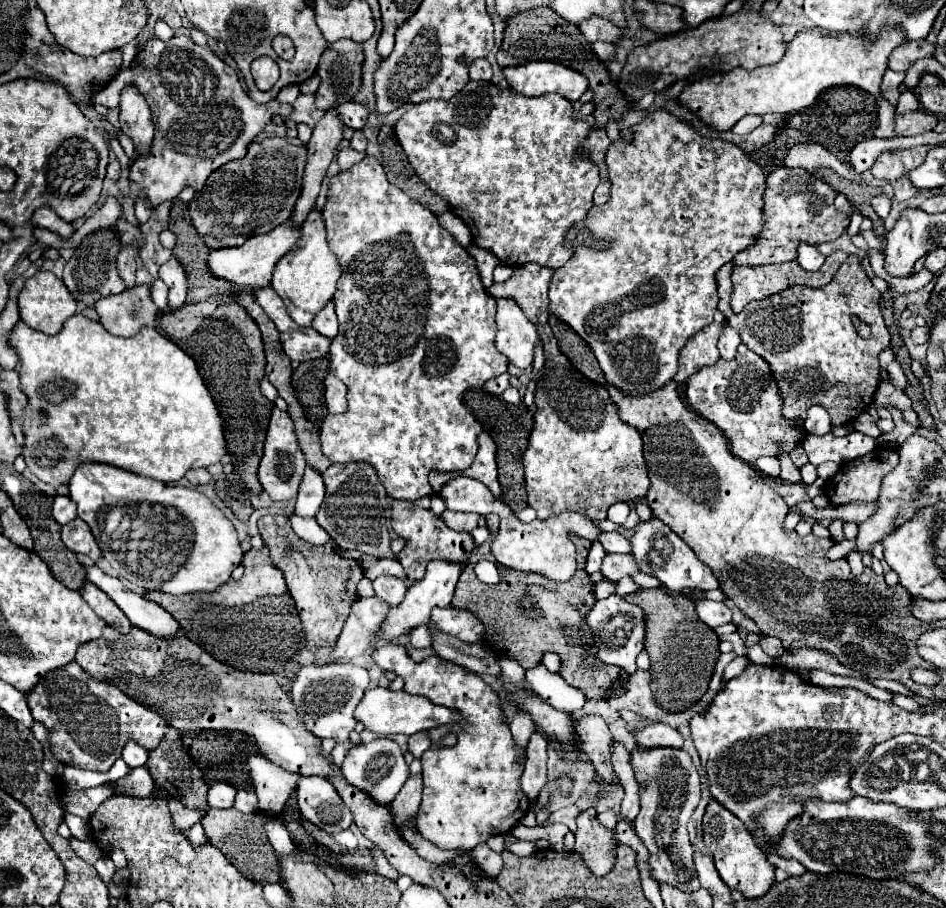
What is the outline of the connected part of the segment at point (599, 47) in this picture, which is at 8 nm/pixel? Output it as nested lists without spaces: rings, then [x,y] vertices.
[[[595,42],[590,43],[590,46],[601,60],[612,60],[615,57],[615,47],[612,44]]]

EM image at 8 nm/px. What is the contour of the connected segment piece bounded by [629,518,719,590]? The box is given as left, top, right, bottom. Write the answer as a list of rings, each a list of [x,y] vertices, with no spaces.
[[[659,518],[641,522],[637,526],[635,534],[629,538],[629,542],[631,542],[631,556],[639,562],[639,570],[643,574],[655,576],[669,590],[681,590],[681,588],[715,590],[715,588],[719,588],[719,580],[715,578],[711,568],[707,564],[703,564],[695,556],[695,552],[671,528],[667,528]]]

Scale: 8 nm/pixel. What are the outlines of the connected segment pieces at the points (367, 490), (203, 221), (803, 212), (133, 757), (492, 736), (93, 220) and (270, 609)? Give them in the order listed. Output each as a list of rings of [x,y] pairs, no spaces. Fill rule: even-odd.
[[[365,462],[357,464],[331,464],[325,472],[325,500],[319,508],[315,520],[321,528],[327,530],[327,534],[335,540],[339,548],[347,550],[359,550],[361,554],[371,554],[377,558],[395,558],[395,554],[389,548],[389,530],[385,520],[385,508],[387,508],[387,494],[381,482],[375,476],[373,466]]]
[[[265,138],[263,142],[251,142],[245,158],[227,162],[225,166],[217,168],[207,178],[207,184],[203,186],[203,190],[197,192],[195,198],[189,202],[189,214],[191,214],[193,226],[201,234],[205,244],[209,248],[241,246],[247,238],[255,234],[267,234],[275,226],[281,226],[283,222],[287,222],[301,194],[305,158],[307,158],[305,146],[293,146],[285,138]]]
[[[777,168],[767,176],[767,190],[765,190],[765,218],[767,224],[763,228],[763,236],[759,244],[749,250],[739,252],[733,258],[733,264],[743,266],[759,266],[759,264],[781,264],[789,260],[797,260],[797,246],[799,244],[823,244],[837,240],[845,228],[849,226],[849,216],[843,216],[833,206],[835,190],[815,178],[811,172],[803,168]]]
[[[127,742],[127,746],[123,748],[123,760],[131,766],[131,768],[137,768],[137,766],[145,766],[149,758],[149,752],[145,748],[141,748],[139,744],[135,742]]]
[[[383,644],[373,652],[373,660],[383,668],[391,670],[397,676],[403,678],[405,686],[403,690],[407,694],[417,694],[429,698],[433,704],[453,708],[461,714],[461,720],[451,724],[451,726],[439,726],[429,730],[429,738],[433,740],[431,748],[423,752],[421,764],[423,764],[423,800],[417,812],[417,828],[423,838],[433,842],[435,846],[443,850],[473,850],[477,844],[483,844],[487,838],[497,836],[497,834],[507,834],[515,824],[529,812],[531,802],[521,790],[519,778],[523,774],[523,762],[521,758],[525,752],[517,750],[517,744],[513,742],[511,730],[507,726],[507,718],[501,710],[501,702],[497,692],[493,692],[491,686],[483,682],[481,676],[465,672],[459,666],[453,666],[451,662],[441,660],[439,656],[430,656],[422,662],[413,662],[411,656],[407,654],[405,646],[401,644]],[[455,732],[459,736],[457,746],[442,747],[438,744],[439,738],[445,734]]]
[[[109,197],[106,204],[97,210],[95,214],[87,218],[84,225],[75,230],[68,241],[79,241],[90,232],[107,226],[114,226],[120,215],[121,206],[113,197]]]
[[[267,546],[243,554],[245,574],[241,580],[229,580],[215,592],[173,596],[165,592],[147,592],[145,598],[157,602],[181,624],[185,636],[207,650],[219,662],[239,670],[271,672],[275,676],[293,676],[307,658],[303,658],[305,634],[299,622],[295,602],[287,590],[283,574],[273,566]]]

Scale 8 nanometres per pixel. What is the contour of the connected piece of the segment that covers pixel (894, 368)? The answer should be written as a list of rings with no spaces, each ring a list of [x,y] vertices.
[[[893,360],[893,362],[887,366],[887,370],[889,370],[889,376],[891,376],[891,380],[893,380],[893,384],[895,384],[897,388],[905,388],[905,386],[907,386],[907,378],[905,378],[905,374],[903,374],[903,370],[901,370],[901,364],[899,364],[897,360]]]

